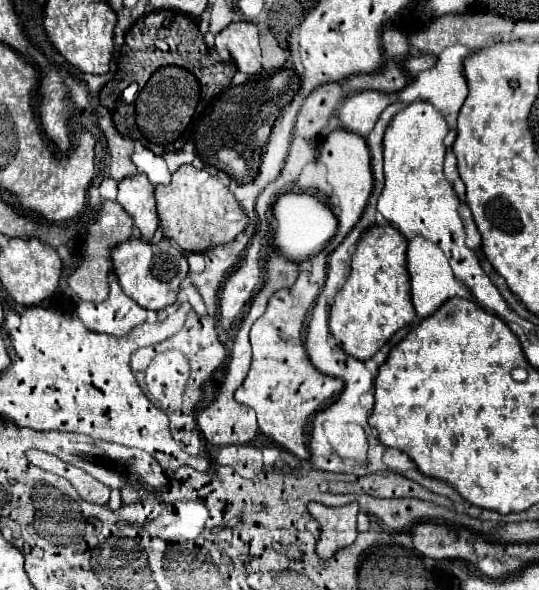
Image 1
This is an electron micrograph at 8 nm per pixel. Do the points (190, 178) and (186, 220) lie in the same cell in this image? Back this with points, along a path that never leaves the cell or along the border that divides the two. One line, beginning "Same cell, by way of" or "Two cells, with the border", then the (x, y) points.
Same cell, by way of (187, 199)

